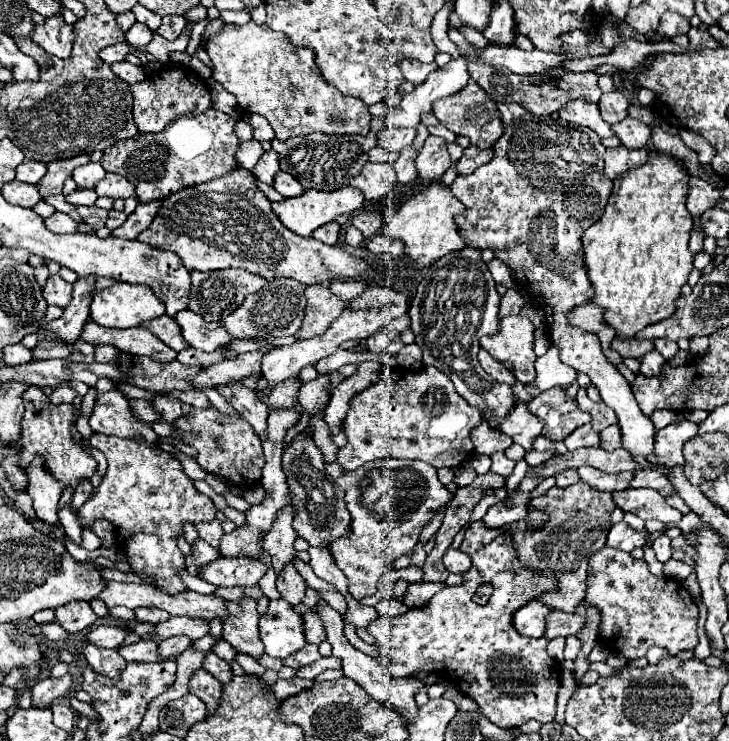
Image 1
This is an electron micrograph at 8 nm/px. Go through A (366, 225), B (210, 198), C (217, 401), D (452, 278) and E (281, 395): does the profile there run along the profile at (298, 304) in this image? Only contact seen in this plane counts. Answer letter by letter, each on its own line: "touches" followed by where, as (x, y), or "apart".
A: apart
B: touches (288, 277)
C: apart
D: apart
E: apart

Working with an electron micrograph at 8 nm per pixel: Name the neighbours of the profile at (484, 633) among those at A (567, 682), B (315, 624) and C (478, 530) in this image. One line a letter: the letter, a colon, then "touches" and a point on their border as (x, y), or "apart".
A: touches (556, 695)
B: apart
C: touches (486, 544)

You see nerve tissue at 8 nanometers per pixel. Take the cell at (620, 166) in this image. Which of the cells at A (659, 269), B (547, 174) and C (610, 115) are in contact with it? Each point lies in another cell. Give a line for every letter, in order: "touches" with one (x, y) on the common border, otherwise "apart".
A: touches (625, 171)
B: touches (602, 167)
C: apart

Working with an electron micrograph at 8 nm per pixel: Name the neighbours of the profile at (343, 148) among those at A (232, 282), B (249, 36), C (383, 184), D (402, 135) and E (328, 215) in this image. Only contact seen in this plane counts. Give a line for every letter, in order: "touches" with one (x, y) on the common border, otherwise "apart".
A: apart
B: touches (328, 133)
C: touches (357, 174)
D: touches (377, 135)
E: touches (326, 190)

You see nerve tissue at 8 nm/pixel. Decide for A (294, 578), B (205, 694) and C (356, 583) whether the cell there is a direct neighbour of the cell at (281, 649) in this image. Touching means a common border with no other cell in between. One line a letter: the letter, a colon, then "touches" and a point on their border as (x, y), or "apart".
A: touches (287, 601)
B: apart
C: apart

